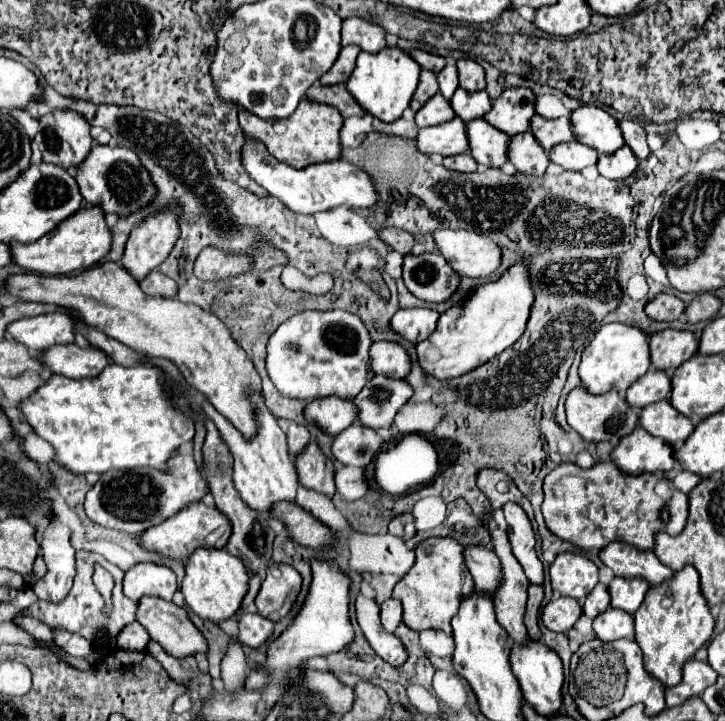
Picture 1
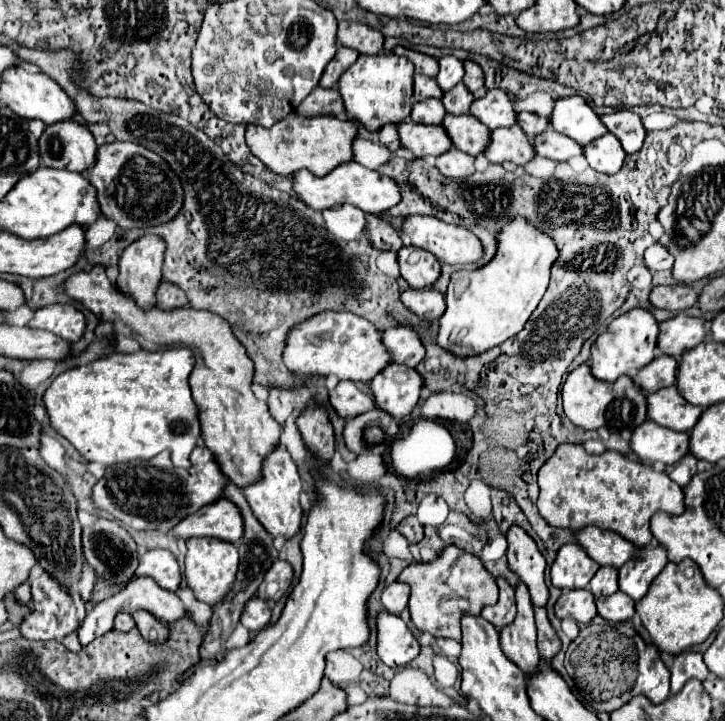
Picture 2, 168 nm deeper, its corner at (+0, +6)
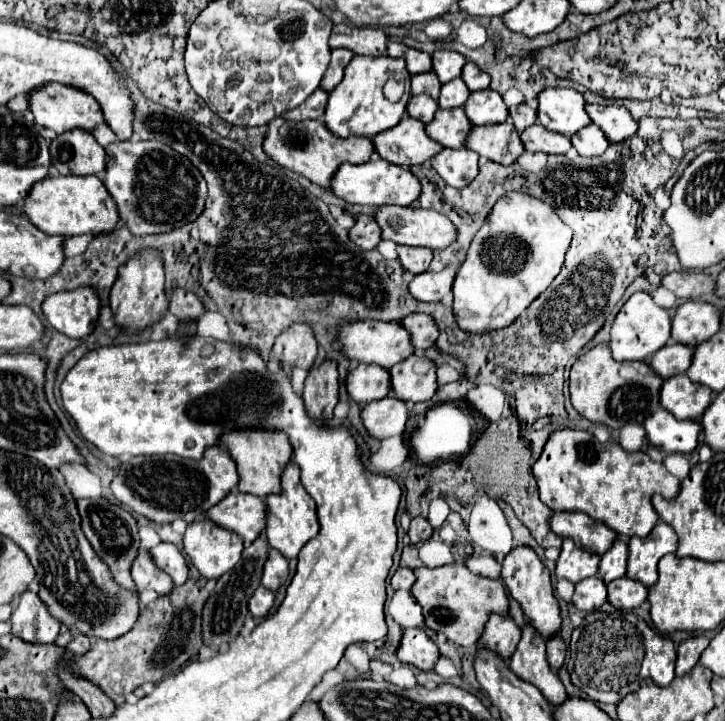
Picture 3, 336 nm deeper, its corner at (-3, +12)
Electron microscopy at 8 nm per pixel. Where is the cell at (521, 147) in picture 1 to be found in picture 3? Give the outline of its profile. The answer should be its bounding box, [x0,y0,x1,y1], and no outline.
[466,122,524,166]

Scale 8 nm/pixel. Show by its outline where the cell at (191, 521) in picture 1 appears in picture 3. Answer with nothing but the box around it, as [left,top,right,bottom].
[208,490,268,546]

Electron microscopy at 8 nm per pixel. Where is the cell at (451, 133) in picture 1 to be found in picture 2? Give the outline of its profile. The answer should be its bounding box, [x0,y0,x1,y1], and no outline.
[399,122,453,158]

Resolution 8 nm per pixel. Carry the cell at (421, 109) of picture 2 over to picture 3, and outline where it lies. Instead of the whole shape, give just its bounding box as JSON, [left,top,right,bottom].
[406,94,438,124]

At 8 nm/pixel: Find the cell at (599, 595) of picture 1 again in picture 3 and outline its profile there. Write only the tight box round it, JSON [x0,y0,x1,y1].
[598,538,628,584]

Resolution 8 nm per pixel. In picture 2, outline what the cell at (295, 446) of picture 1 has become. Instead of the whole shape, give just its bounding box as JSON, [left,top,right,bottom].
[269,388,311,426]

